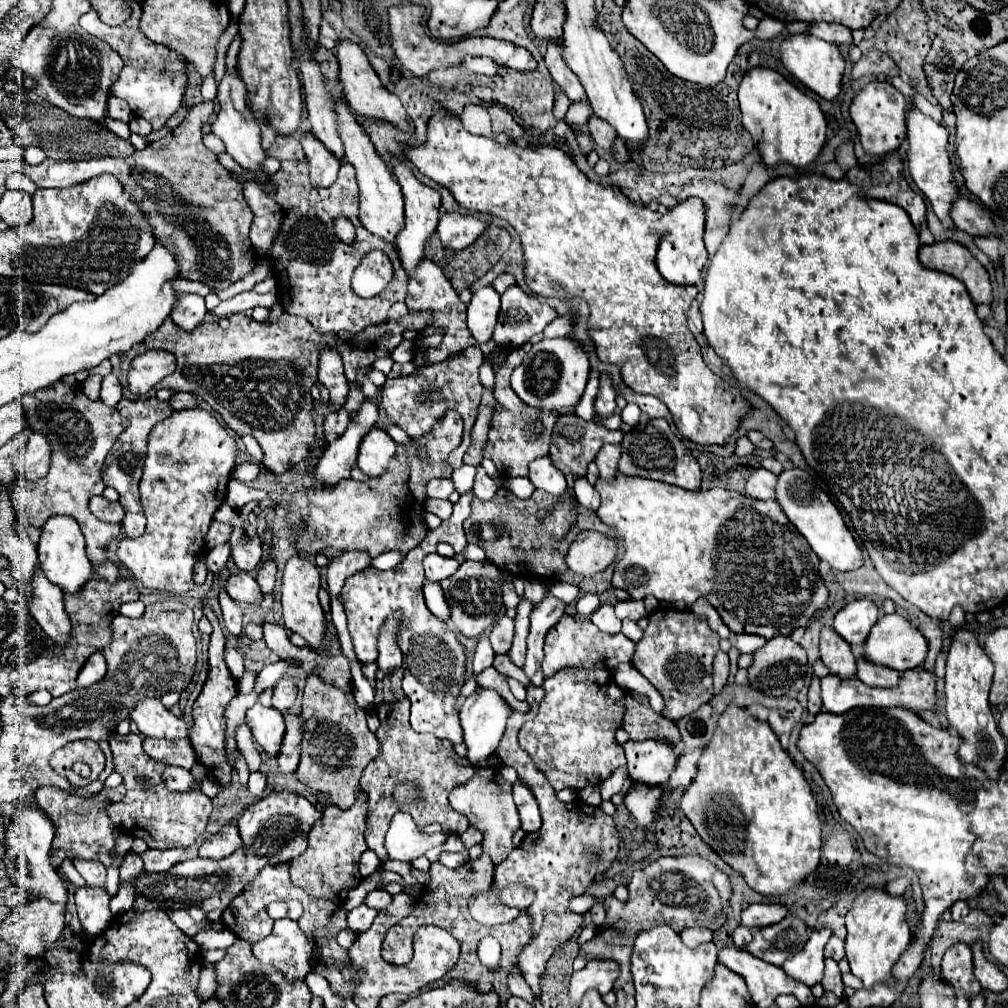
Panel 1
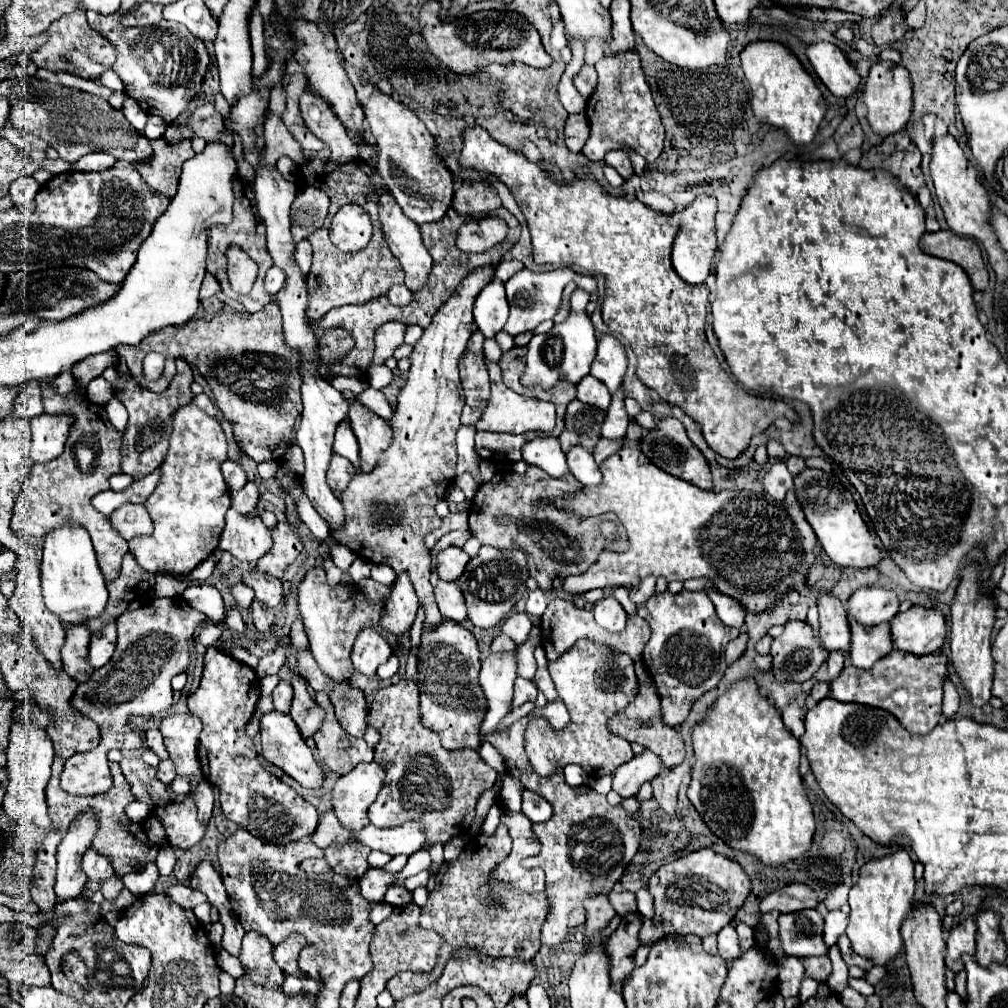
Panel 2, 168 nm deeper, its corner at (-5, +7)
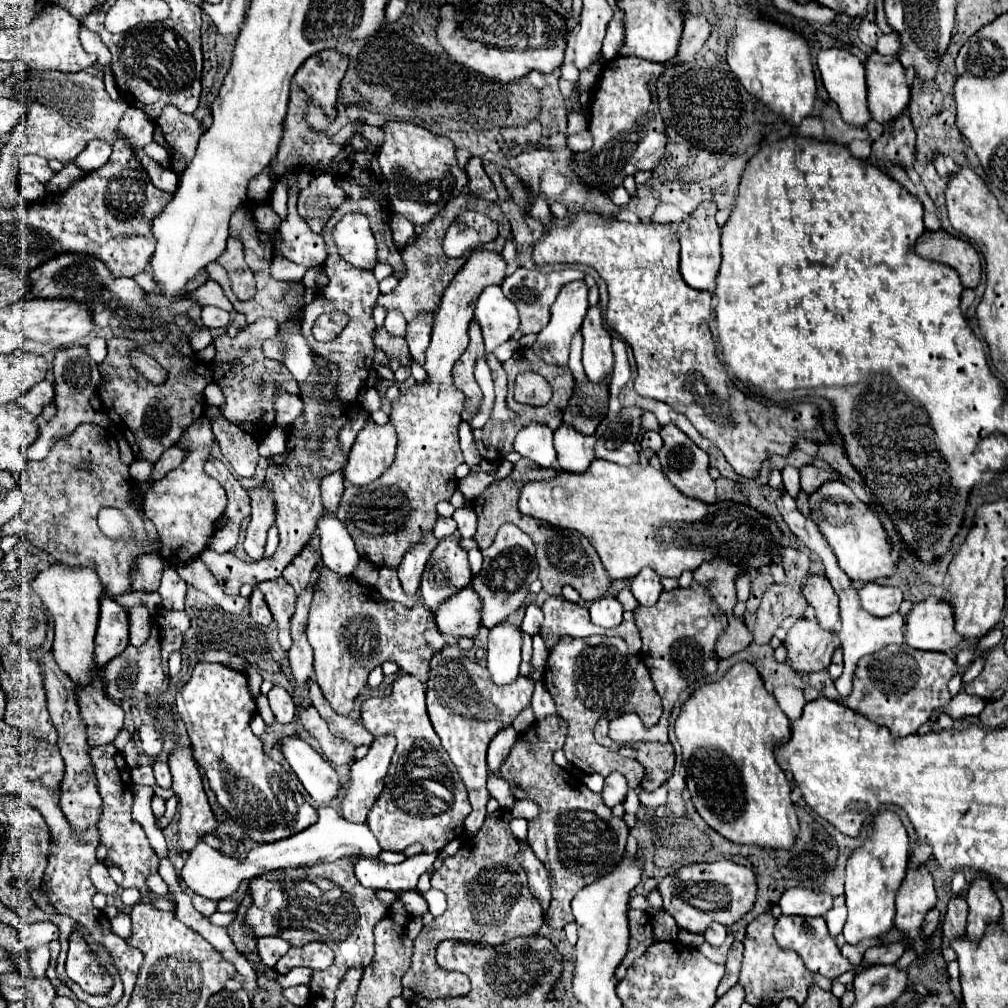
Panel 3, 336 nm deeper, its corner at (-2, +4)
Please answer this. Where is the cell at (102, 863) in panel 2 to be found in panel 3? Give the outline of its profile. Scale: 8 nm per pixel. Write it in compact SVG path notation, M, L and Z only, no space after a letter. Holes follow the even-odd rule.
M102 862L92 864L92 868L90 868L90 880L96 886L96 890L102 892L102 894L114 894L118 890L116 882L110 878L110 872L108 872L108 868Z

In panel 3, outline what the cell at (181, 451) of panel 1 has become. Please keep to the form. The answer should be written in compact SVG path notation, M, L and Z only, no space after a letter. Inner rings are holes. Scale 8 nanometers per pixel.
M204 416L194 420L176 442L176 446L186 452L184 462L176 470L168 472L160 482L154 482L154 486L144 496L144 514L154 522L158 530L160 556L172 566L188 564L190 558L198 558L210 544L216 532L216 522L224 516L226 492L220 482L204 472L204 464L210 458L214 442L216 440L210 422Z

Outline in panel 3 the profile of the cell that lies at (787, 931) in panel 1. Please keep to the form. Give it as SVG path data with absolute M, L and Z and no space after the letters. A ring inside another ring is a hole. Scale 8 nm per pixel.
M780 916L776 920L774 928L774 938L782 950L794 950L802 960L808 964L808 970L818 972L826 978L838 978L840 974L848 972L852 966L850 962L840 954L834 938L828 934L826 922L822 916L818 918L806 918L806 916Z

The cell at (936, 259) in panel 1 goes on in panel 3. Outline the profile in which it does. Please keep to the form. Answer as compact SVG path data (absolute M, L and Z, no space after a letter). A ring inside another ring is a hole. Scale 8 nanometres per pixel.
M926 230L916 240L916 254L952 266L960 274L964 288L976 288L980 284L982 278L980 254L968 240L956 238L946 230L936 232Z

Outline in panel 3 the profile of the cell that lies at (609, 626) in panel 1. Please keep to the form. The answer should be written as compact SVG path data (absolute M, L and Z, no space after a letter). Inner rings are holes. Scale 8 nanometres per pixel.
M602 596L590 604L590 618L596 626L616 628L622 622L622 604L614 596Z

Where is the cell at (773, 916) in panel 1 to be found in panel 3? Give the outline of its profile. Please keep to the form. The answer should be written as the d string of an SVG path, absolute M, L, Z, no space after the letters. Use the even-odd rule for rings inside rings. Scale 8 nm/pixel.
M790 888L780 898L782 914L824 916L832 908L832 896L816 894L806 888Z

